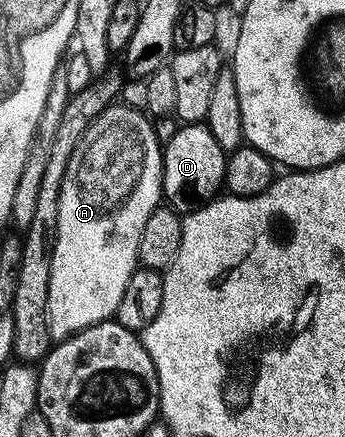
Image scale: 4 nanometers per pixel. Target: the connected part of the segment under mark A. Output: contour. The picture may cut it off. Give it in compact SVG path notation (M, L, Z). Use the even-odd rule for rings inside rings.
M112 105L87 124L87 132L82 141L71 154L65 169L65 177L59 186L59 200L57 201L57 221L53 228L53 242L51 244L51 272L49 273L48 289L48 331L52 340L68 339L76 335L81 329L89 325L97 325L114 316L117 305L121 301L121 293L125 293L125 285L129 285L129 277L137 269L139 263L138 246L141 243L142 230L145 221L153 213L155 207L160 206L163 199L163 148L157 141L157 133L153 133L153 122L142 110L124 105Z

